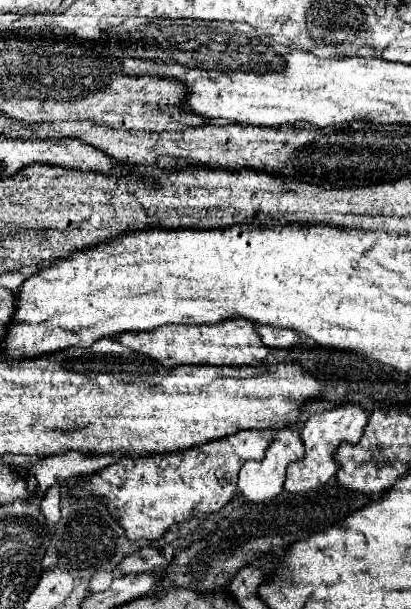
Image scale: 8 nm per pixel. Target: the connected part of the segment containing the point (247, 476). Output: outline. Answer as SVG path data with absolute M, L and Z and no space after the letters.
M291 427L279 429L277 435L273 437L271 445L265 451L265 459L263 461L247 461L241 467L241 471L239 471L239 491L249 501L269 501L269 499L273 499L283 489L287 465L293 463L293 461L301 461L303 455L305 455L305 447L303 447L303 441L301 441L299 433L295 429L291 429Z

